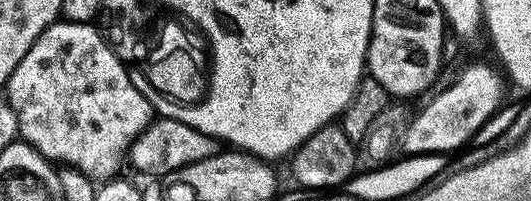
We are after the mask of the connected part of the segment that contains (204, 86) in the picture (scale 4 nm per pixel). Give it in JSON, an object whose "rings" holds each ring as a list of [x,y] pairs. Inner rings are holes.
{"rings":[[[166,22],[159,28],[158,39],[146,54],[144,73],[148,84],[156,88],[156,92],[167,94],[183,106],[193,106],[202,101],[208,89],[212,59],[208,53],[207,39],[197,29],[178,22]]]}

